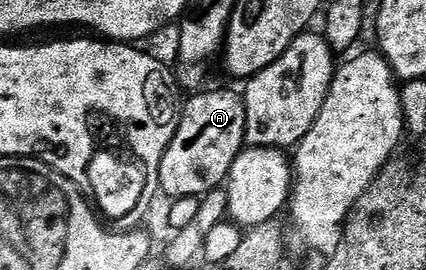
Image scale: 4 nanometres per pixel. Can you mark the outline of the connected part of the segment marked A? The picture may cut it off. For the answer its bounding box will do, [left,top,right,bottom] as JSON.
[160,90,248,200]

